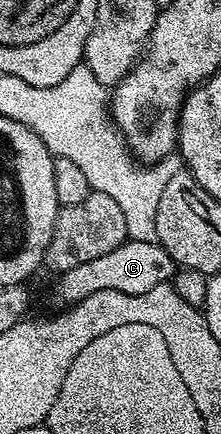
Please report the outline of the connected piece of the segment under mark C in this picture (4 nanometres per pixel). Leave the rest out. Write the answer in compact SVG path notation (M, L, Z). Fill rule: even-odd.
M129 239L120 244L120 248L112 248L104 256L96 260L87 260L77 268L68 268L68 272L57 275L53 280L54 291L50 298L55 307L75 306L80 300L96 292L124 292L128 296L140 296L140 292L152 292L152 288L165 286L175 277L176 264L168 252L157 242L145 243L141 240Z

